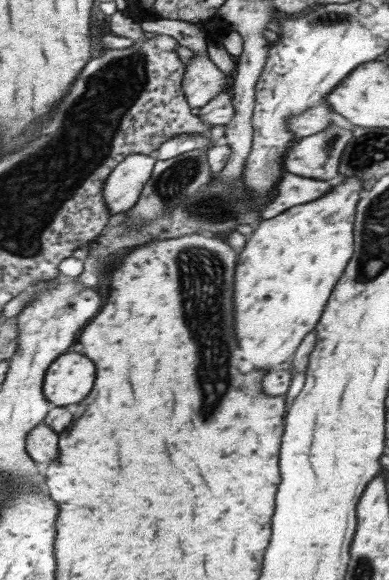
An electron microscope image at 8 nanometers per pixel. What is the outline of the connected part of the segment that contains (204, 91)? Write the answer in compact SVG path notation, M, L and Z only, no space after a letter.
M201 30L185 34L185 38L181 40L181 46L189 46L193 52L197 52L185 71L183 90L189 105L198 109L221 95L221 91L231 89L232 82L232 77L221 72L209 59L205 40L206 33L203 34Z

